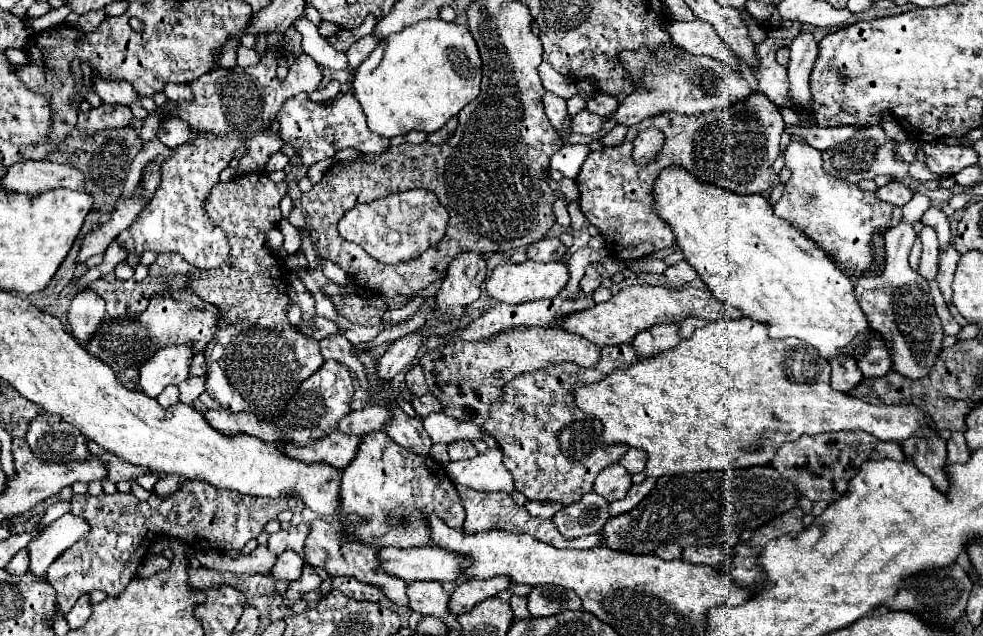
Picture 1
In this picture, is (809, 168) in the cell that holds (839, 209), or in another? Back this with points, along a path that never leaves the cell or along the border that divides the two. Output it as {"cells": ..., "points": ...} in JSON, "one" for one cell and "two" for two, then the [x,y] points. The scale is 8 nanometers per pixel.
{"cells":"one","points":[[823,190]]}

